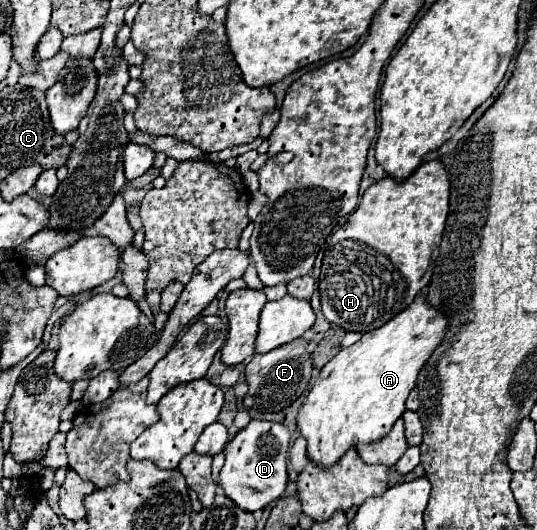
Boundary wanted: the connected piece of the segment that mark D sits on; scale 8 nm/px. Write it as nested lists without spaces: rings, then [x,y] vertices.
[[[252,420],[244,430],[240,430],[234,440],[224,448],[226,464],[220,470],[220,488],[224,494],[242,510],[256,512],[278,500],[288,484],[286,472],[286,452],[288,452],[290,432],[280,422]]]

